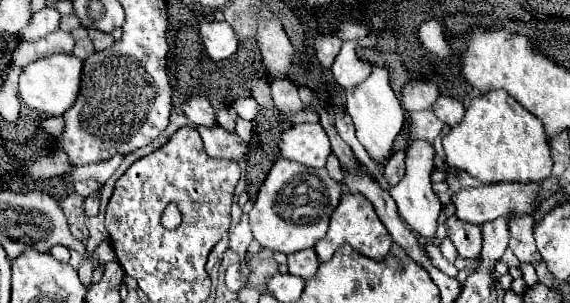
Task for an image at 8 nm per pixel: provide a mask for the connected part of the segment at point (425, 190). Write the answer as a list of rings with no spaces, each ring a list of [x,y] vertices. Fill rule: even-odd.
[[[410,142],[408,144],[408,158],[406,158],[406,176],[402,178],[402,182],[398,182],[394,188],[390,188],[392,198],[398,204],[398,212],[404,218],[404,222],[422,238],[434,238],[436,236],[436,228],[438,228],[438,216],[442,210],[440,198],[436,196],[436,192],[432,190],[432,182],[430,182],[430,174],[434,168],[434,146],[428,142]]]

